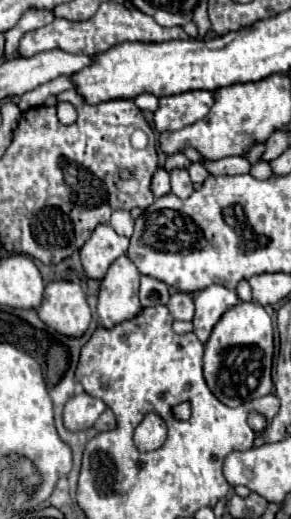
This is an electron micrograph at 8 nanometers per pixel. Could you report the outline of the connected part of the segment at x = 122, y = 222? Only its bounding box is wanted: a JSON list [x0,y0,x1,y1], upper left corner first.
[109,210,133,238]

